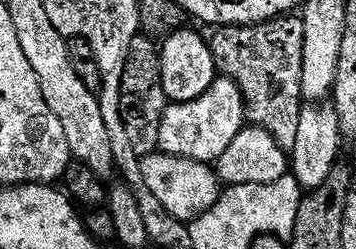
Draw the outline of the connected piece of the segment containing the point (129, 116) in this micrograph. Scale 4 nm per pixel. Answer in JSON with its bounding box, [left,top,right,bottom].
[120,33,168,157]

